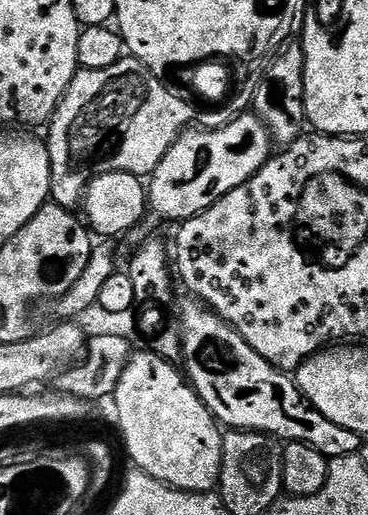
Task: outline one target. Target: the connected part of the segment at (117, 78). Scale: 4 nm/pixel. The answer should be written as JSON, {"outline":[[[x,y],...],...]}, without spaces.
{"outline":[[[131,57],[119,59],[110,69],[77,70],[74,81],[66,89],[58,109],[47,124],[46,142],[50,153],[52,174],[51,202],[69,209],[81,206],[84,192],[97,175],[111,171],[131,171],[151,176],[152,171],[166,157],[177,139],[193,126],[196,107],[175,98],[162,88],[158,75]]]}

